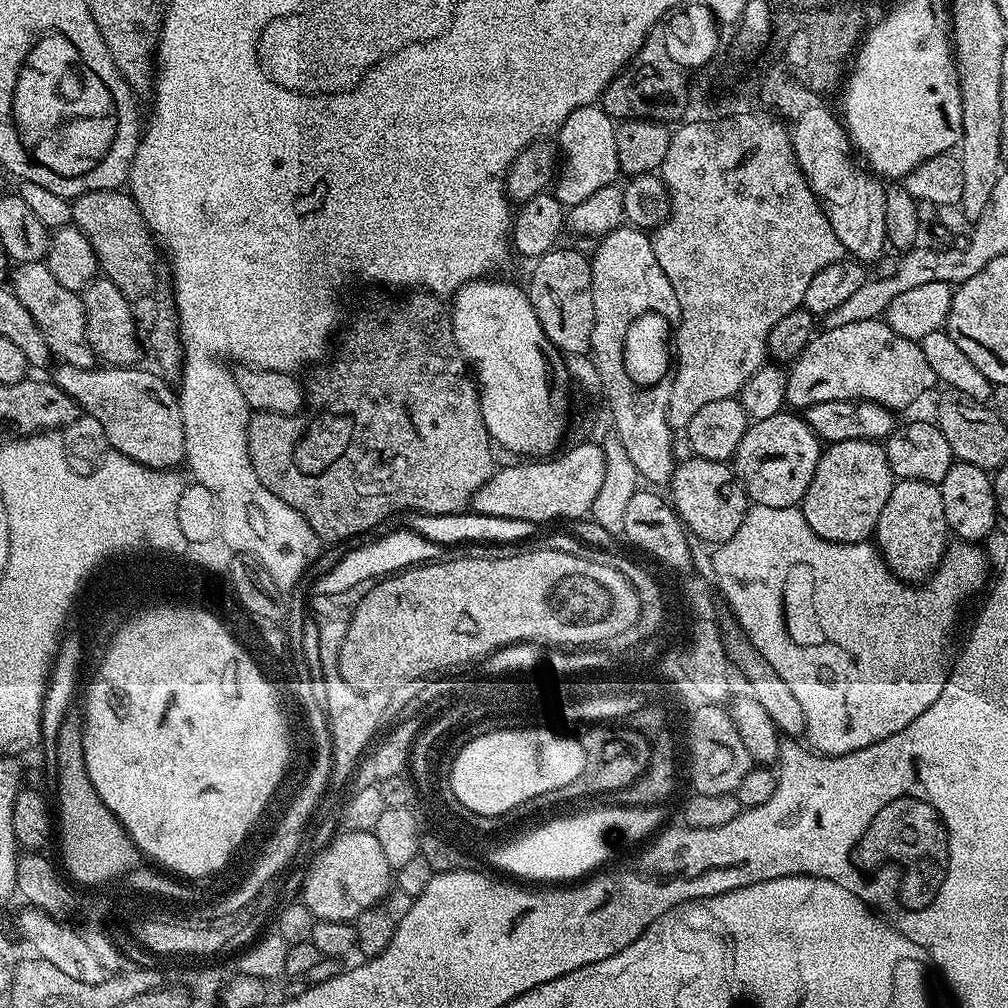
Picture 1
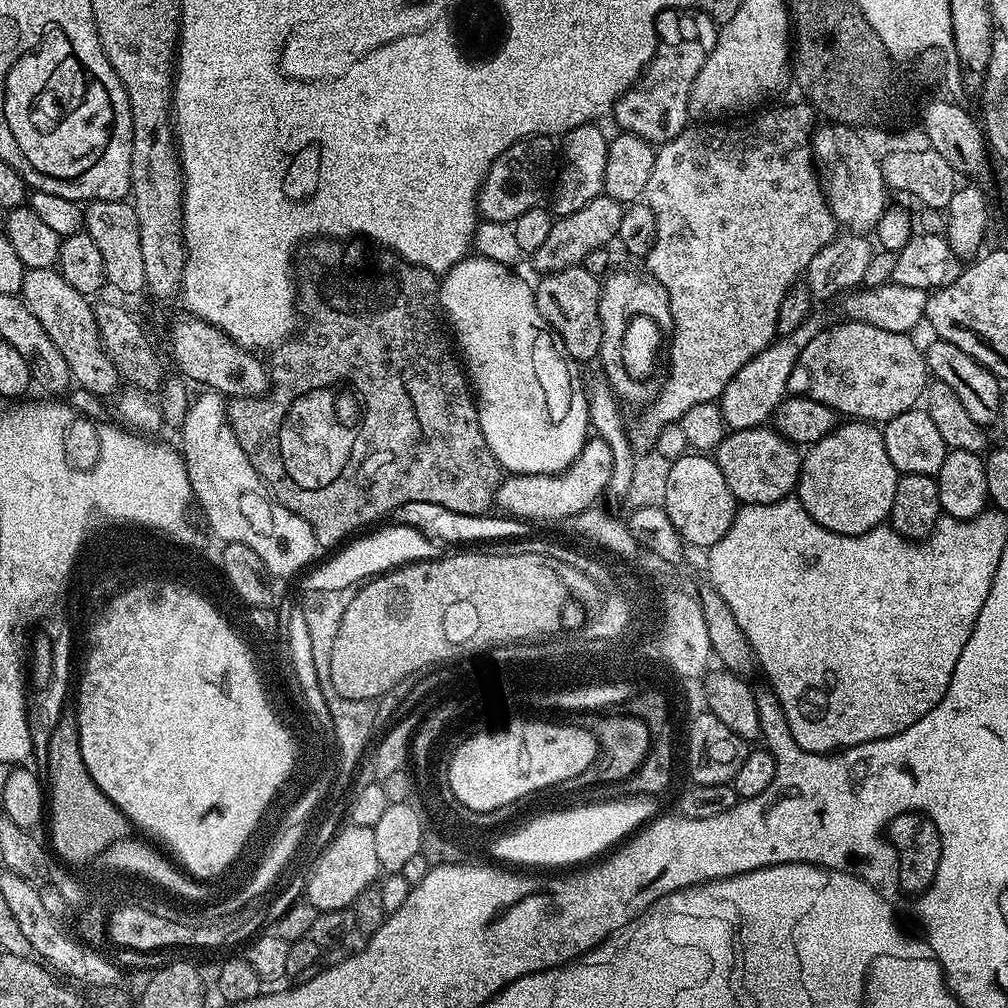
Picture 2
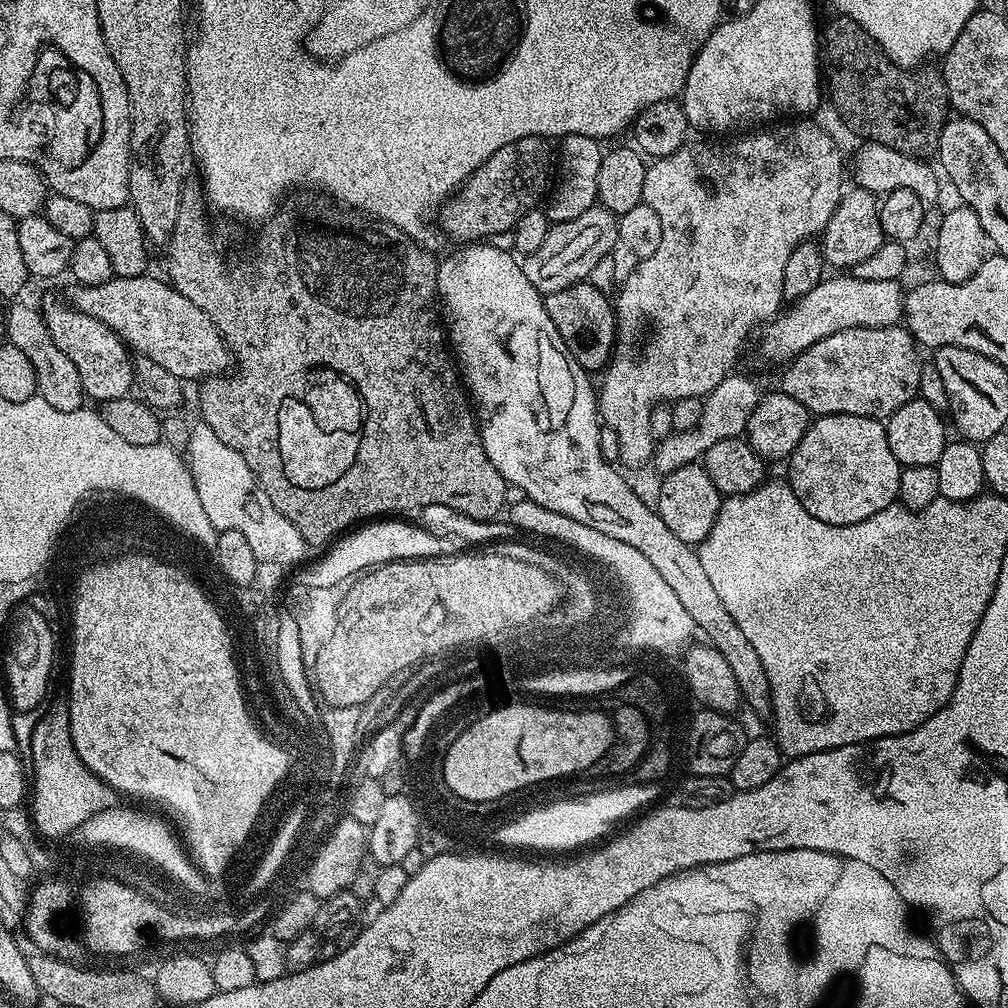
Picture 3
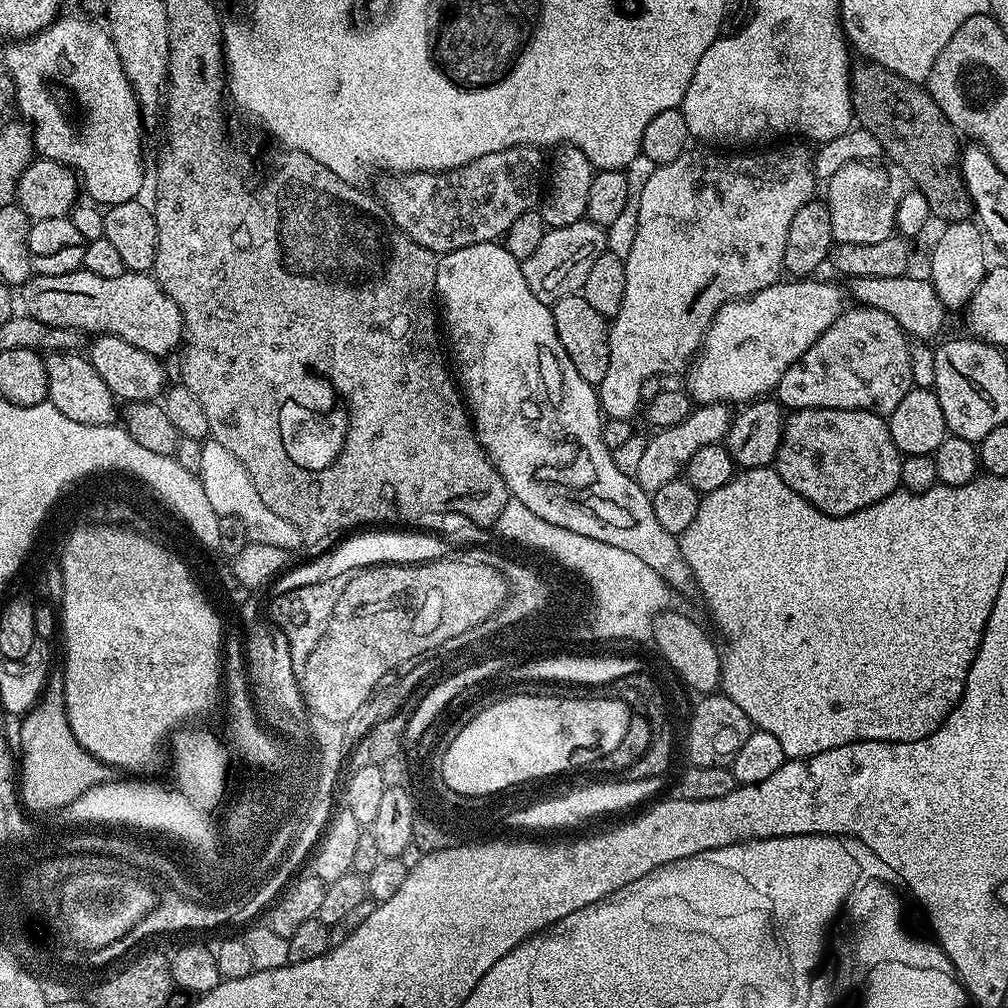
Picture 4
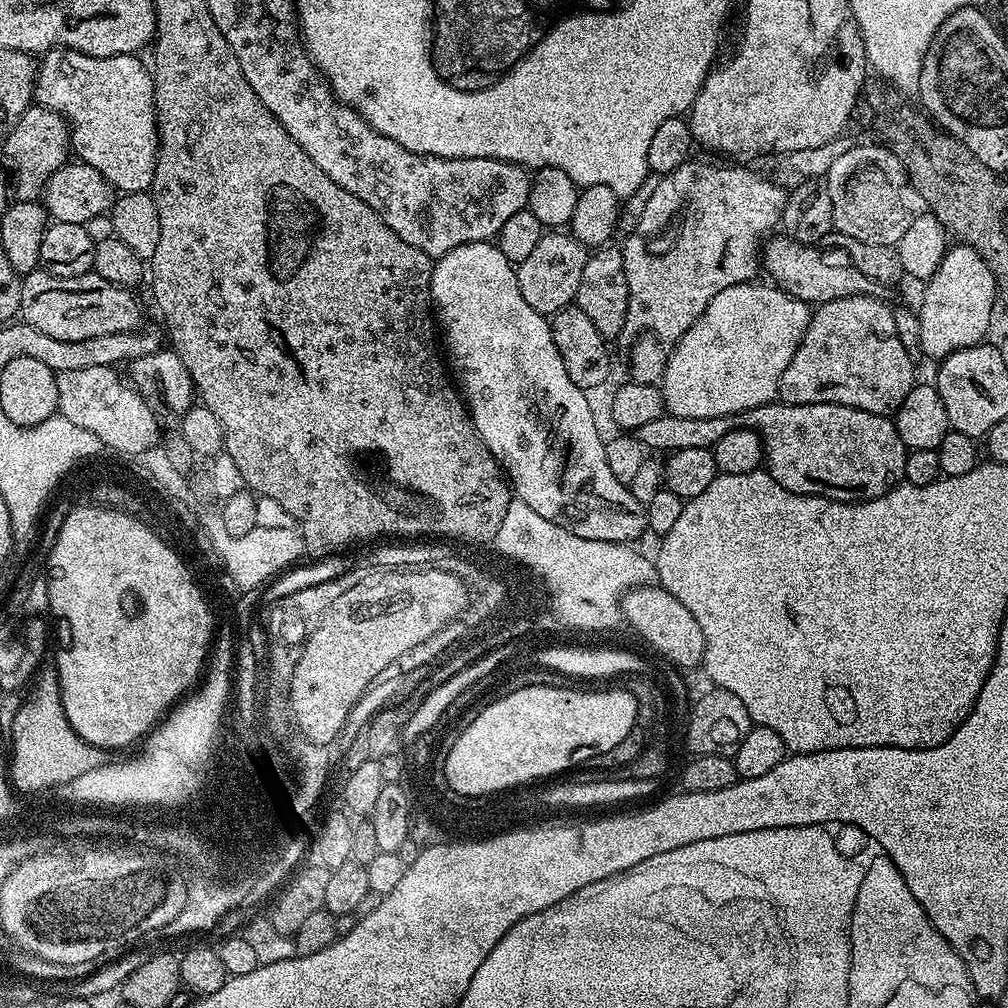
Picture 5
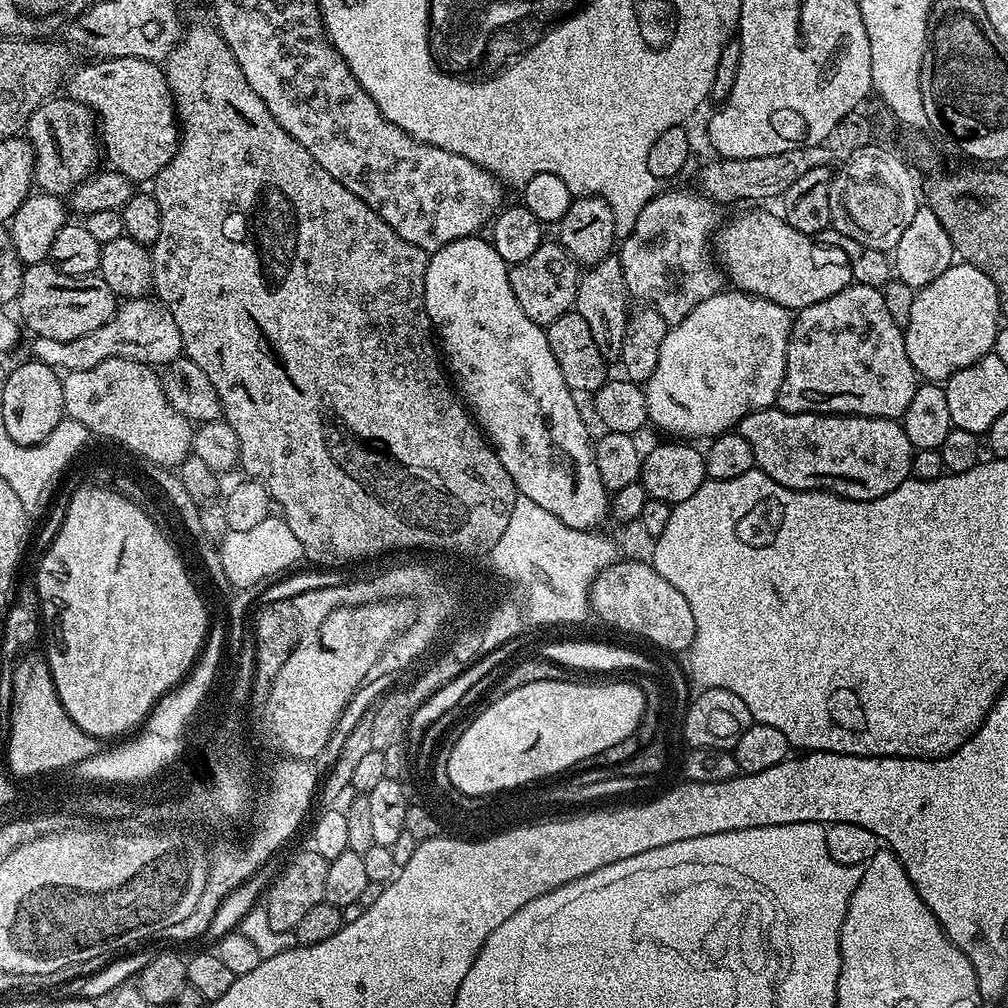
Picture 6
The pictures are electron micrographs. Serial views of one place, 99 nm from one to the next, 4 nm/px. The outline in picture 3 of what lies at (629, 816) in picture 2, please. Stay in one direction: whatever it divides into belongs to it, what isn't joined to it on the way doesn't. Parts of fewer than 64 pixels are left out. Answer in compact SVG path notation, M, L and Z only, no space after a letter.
M629 782L625 788L612 788L609 792L592 792L589 796L578 797L577 800L560 800L557 804L536 808L533 812L525 811L520 816L520 824L512 824L512 828L504 828L504 832L500 832L500 850L516 854L519 853L519 848L529 848L532 852L541 852L541 857L544 858L560 858L577 850L591 849L601 839L599 836L603 832L613 831L611 828L619 820L632 815L635 817L641 810L647 809L653 803L651 800L659 794L660 787L661 785L656 782Z

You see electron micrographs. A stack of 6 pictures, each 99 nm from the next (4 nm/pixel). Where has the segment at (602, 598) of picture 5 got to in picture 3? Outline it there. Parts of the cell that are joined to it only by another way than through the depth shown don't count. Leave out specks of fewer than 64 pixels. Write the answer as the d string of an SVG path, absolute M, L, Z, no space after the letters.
M520 498L520 501L513 505L511 503L506 516L509 516L507 519L515 529L520 528L526 531L526 534L532 536L536 534L538 538L553 540L581 552L589 561L598 562L612 569L609 571L614 577L621 582L626 582L634 604L632 624L630 624L632 628L628 628L624 634L626 642L640 644L640 646L654 646L660 650L676 650L676 648L686 650L689 647L693 634L696 634L693 618L689 611L684 609L674 590L662 578L657 567L653 566L637 547L629 546L626 542L603 534L602 531L586 526L585 523L576 522L564 514L558 514L557 511L546 510L544 506L538 506L533 500L527 498Z

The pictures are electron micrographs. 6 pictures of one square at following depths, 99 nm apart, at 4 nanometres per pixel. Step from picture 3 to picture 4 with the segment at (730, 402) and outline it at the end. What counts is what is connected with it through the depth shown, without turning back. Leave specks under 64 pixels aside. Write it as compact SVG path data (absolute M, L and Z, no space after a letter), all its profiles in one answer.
M701 404L693 407L692 413L682 422L669 428L653 431L652 437L644 440L646 450L636 471L635 480L646 493L657 492L666 482L677 479L687 469L690 458L707 444L719 444L732 425L733 409L726 404Z

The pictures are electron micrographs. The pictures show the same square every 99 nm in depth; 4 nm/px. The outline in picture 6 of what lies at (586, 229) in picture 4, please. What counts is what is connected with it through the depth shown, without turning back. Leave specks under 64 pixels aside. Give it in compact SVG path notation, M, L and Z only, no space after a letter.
M542 242L530 258L521 264L513 264L508 269L510 286L514 290L514 298L518 298L518 306L535 324L547 326L554 318L562 318L562 314L573 311L576 303L577 284L581 273L575 260L558 242Z

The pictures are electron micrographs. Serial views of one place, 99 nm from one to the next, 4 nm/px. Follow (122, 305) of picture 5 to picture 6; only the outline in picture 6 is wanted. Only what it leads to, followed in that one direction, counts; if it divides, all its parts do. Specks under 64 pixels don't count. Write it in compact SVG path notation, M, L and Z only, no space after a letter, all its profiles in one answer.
M45 262L25 267L19 304L19 319L27 331L28 328L32 331L33 337L73 340L82 338L90 334L90 330L98 330L98 326L110 322L118 307L118 298L98 274L67 276L57 270L55 264Z

